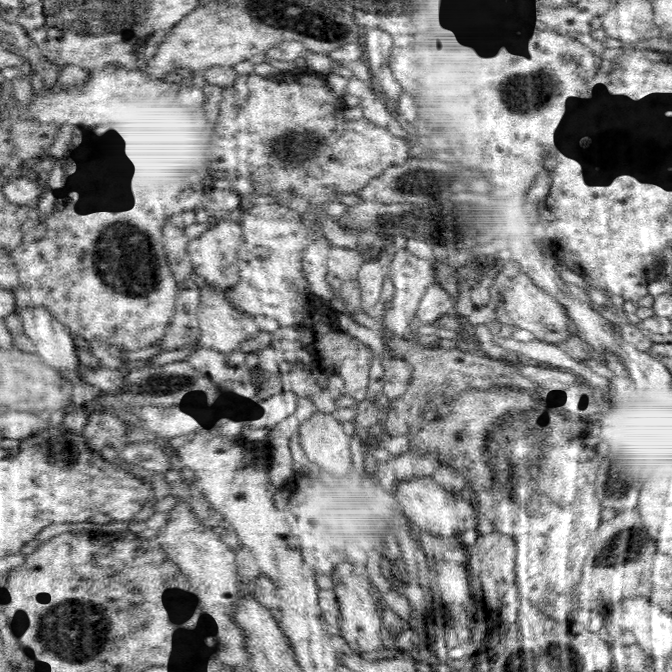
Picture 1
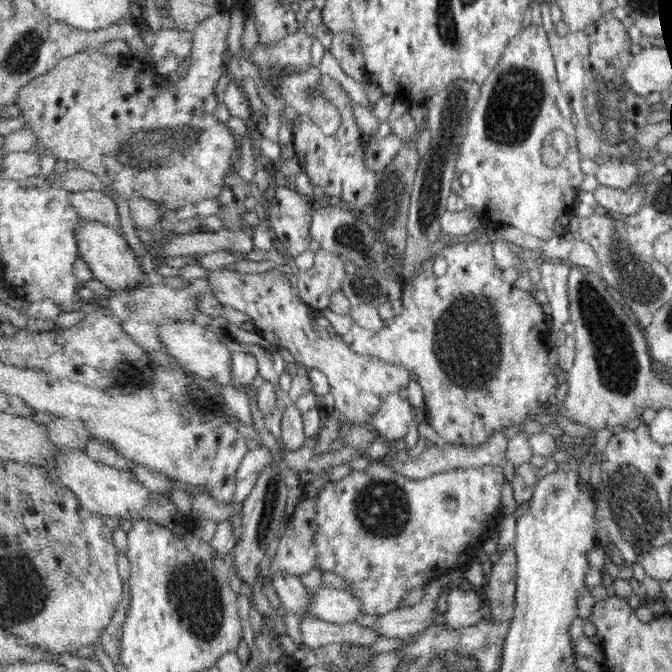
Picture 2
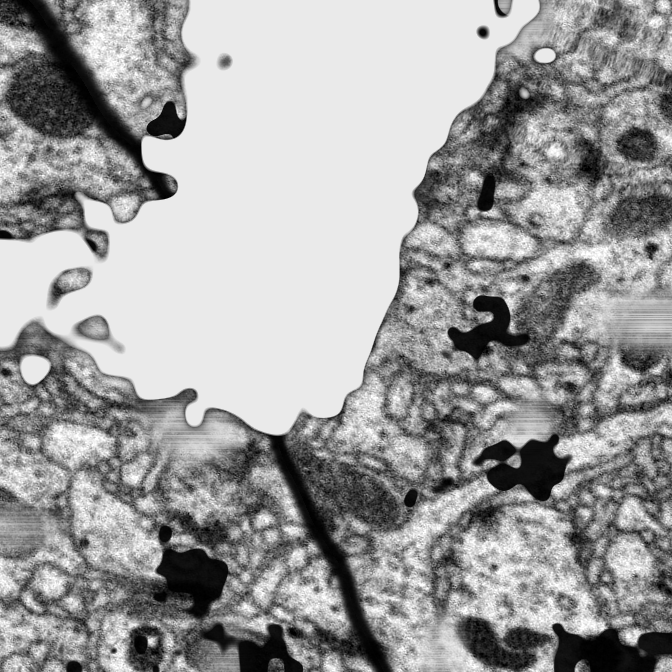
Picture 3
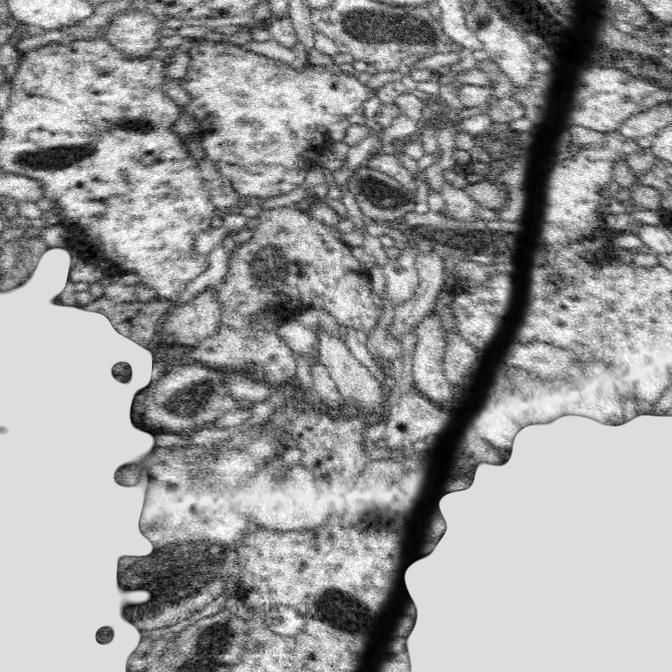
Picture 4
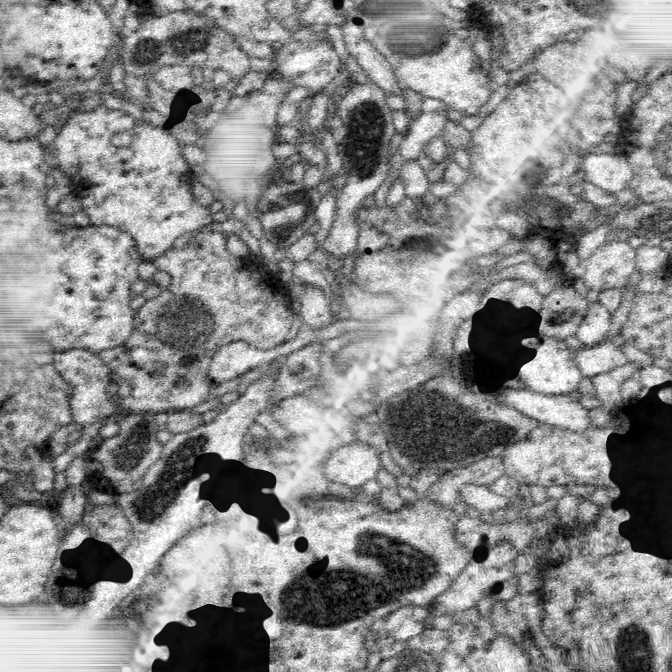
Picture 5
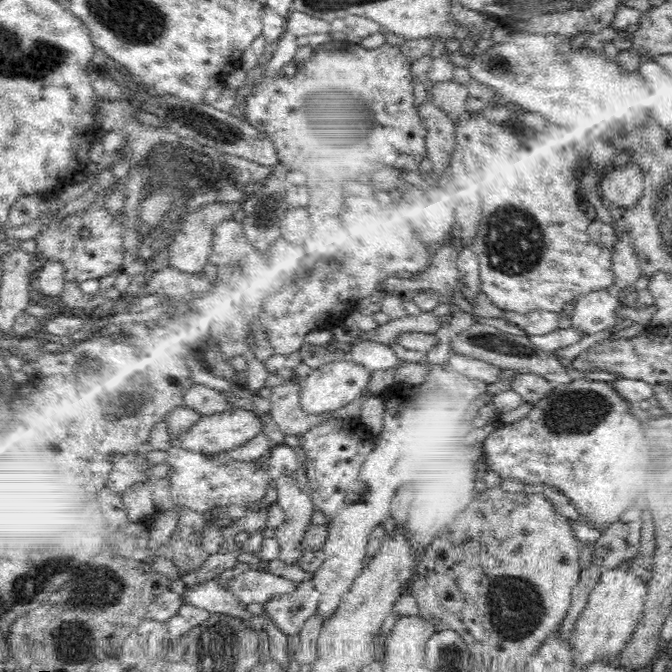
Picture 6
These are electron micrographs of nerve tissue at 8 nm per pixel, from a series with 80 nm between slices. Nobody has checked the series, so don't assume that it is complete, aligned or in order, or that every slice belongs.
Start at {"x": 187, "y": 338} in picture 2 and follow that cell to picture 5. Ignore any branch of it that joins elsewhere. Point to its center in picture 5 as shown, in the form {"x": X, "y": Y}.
{"x": 353, "y": 466}

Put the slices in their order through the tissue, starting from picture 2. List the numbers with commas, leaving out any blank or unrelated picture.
2, 6, 1, 3, 4, 5

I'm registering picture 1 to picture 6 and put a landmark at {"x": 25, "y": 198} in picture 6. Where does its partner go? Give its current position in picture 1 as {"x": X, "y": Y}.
{"x": 598, "y": 272}

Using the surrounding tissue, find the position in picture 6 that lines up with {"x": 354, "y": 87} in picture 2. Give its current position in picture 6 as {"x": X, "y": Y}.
{"x": 60, "y": 204}

